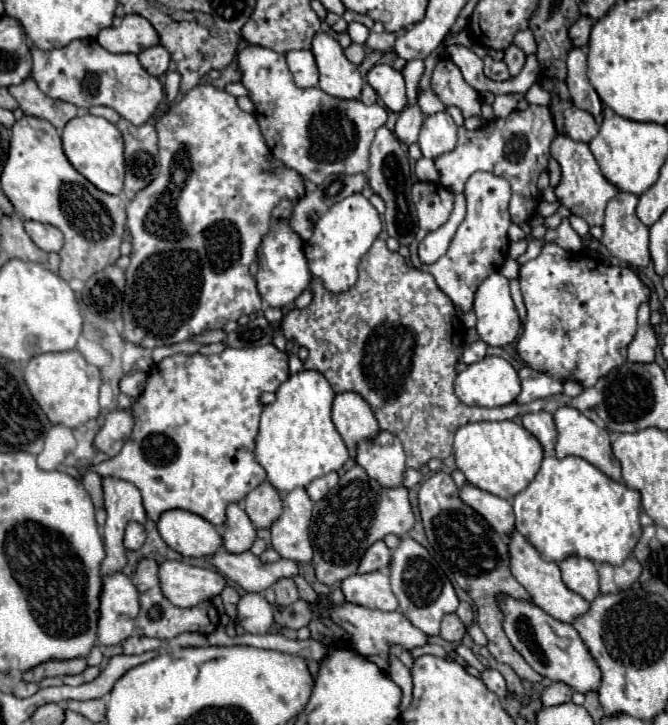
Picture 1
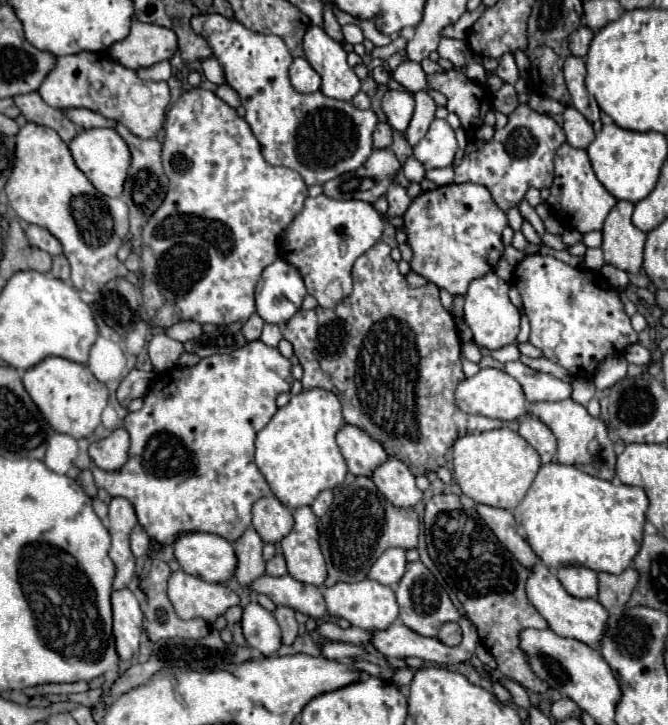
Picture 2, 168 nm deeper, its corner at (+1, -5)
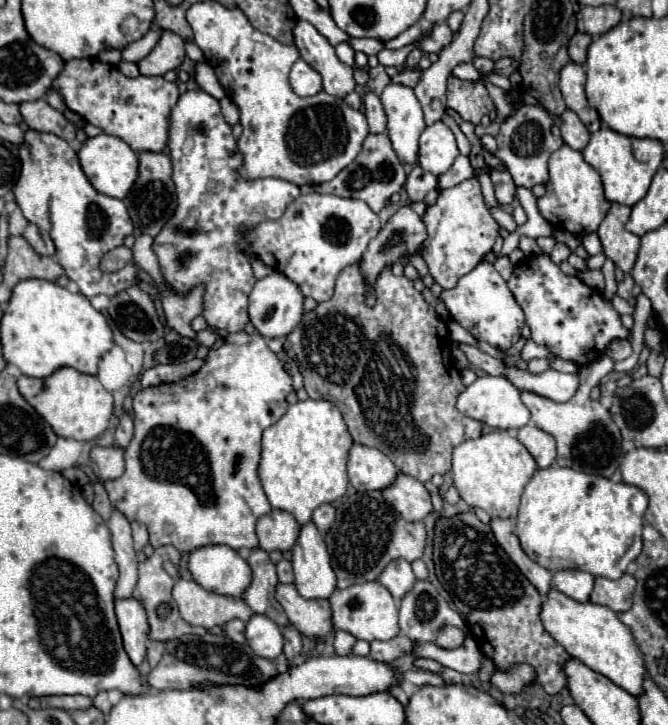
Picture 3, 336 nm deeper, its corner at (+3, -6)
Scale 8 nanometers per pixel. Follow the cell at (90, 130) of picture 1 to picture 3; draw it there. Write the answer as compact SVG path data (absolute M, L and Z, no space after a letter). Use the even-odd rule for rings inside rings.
M99 134L99 136L87 138L81 144L77 156L79 156L79 162L81 162L85 176L89 178L93 188L101 194L107 194L113 198L125 198L125 194L129 192L129 188L133 186L133 182L137 178L137 166L139 166L137 154L117 136Z

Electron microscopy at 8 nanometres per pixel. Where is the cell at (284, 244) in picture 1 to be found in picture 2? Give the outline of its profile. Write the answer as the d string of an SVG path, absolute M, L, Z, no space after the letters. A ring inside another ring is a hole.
M281 257L269 265L255 287L255 309L265 323L287 323L299 309L307 295L305 283L297 269Z

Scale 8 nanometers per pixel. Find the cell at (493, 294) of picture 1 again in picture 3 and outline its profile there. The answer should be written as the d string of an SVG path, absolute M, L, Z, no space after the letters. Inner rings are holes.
M481 262L469 274L465 274L455 288L443 290L441 300L455 322L469 330L477 340L489 342L499 350L509 350L521 336L525 314L507 288L507 282L501 278L491 262Z

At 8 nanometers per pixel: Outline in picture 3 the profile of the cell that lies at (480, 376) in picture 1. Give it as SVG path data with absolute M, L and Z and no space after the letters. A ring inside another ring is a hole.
M479 376L473 384L469 384L457 398L457 410L469 418L475 418L491 428L521 428L529 422L529 410L521 402L521 392L501 376Z

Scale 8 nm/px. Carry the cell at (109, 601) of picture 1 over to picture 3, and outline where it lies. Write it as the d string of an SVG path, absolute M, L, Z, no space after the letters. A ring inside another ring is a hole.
M125 598L125 600L115 600L115 614L119 620L119 630L123 636L123 646L129 656L129 660L139 666L145 658L145 642L147 642L147 614L141 602L135 598Z

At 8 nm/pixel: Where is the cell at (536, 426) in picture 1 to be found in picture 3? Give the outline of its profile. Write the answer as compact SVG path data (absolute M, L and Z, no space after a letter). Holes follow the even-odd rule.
M527 424L517 432L519 442L529 450L539 468L549 468L555 462L555 438L551 434Z

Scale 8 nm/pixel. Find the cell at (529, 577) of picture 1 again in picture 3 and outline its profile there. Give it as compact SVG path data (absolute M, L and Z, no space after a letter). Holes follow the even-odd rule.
M551 588L541 606L541 622L545 630L575 658L585 662L591 670L607 676L629 694L639 696L643 692L641 682L647 676L643 654L639 652L631 630L619 622L617 614L605 606L593 602L575 602L563 592Z

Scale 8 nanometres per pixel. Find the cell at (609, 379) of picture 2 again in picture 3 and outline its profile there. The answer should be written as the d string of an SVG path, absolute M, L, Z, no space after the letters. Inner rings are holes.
M599 356L597 360L591 362L591 370L579 372L579 390L569 402L553 402L549 398L541 398L533 392L521 392L523 404L531 412L531 424L549 432L557 440L557 464L567 466L585 474L595 474L609 478L621 458L621 434L615 422L611 420L609 412L597 402L589 398L589 392L593 386L597 386L602 378L609 372L613 372L613 360L609 356Z

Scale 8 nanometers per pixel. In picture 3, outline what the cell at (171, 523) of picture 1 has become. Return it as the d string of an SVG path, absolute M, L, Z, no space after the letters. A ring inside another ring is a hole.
M201 546L189 554L187 568L205 590L241 596L251 582L251 568L237 550L229 546Z

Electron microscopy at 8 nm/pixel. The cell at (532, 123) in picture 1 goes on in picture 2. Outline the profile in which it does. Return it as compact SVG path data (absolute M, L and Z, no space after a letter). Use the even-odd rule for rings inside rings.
M519 105L511 113L511 119L507 121L507 125L503 129L495 131L493 141L487 141L487 143L471 141L467 145L465 159L455 169L455 183L467 183L469 181L469 183L485 185L491 191L493 201L503 211L509 211L513 205L521 203L521 199L525 197L529 187L545 187L547 183L551 183L551 177L553 177L553 157L555 157L555 151L559 149L559 145L563 145L563 143L565 143L565 133L549 115L537 113L529 105Z

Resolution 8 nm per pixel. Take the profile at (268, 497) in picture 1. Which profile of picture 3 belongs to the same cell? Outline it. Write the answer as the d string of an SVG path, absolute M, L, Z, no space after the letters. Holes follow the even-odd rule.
M271 510L271 514L265 514L257 522L259 548L265 552L291 550L297 536L299 522L293 518L293 514L287 514L285 510Z

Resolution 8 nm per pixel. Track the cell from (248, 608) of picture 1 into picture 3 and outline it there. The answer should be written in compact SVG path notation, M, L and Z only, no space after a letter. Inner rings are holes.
M253 614L245 628L247 644L261 658L275 660L283 652L283 632L281 628L263 614Z

